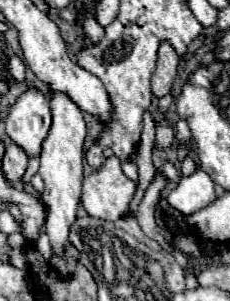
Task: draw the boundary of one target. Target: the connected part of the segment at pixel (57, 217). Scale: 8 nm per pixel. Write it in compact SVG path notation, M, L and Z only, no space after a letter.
M49 90L53 124L49 128L47 138L41 144L41 168L39 174L45 182L45 192L41 194L43 204L47 206L47 224L45 232L51 240L53 252L63 254L69 244L69 228L75 222L75 212L81 198L81 180L83 180L83 140L85 140L85 120L79 106L63 92Z

